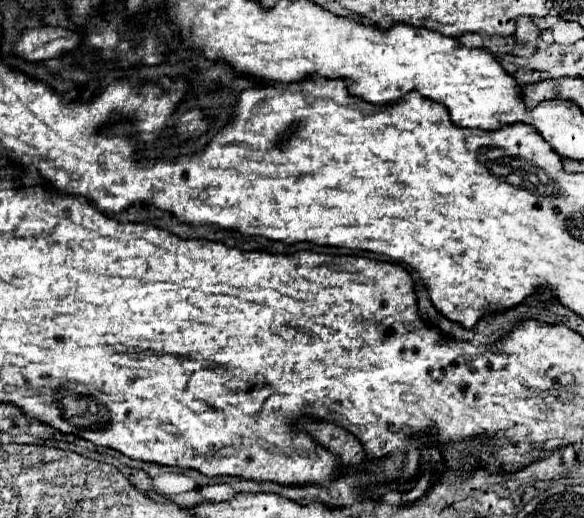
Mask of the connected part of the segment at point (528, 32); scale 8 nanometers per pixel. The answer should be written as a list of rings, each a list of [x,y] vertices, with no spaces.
[[[520,16],[520,20],[516,20],[516,34],[514,36],[516,36],[516,46],[514,46],[512,54],[532,56],[538,50],[540,28],[532,22],[532,18]]]

